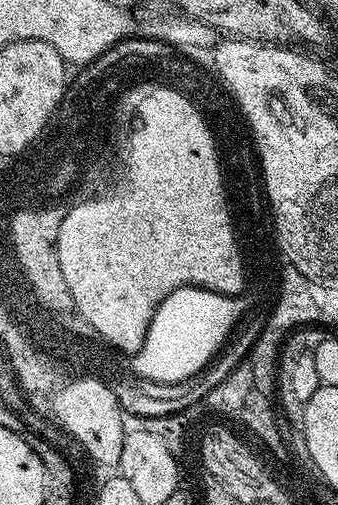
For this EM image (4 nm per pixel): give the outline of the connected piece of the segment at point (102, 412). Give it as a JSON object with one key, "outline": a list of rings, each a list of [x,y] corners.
{"outline":[[[80,375],[80,378],[77,376],[68,385],[59,400],[56,400],[56,409],[64,421],[70,422],[68,431],[71,440],[79,438],[92,448],[92,453],[101,461],[119,466],[126,432],[126,414],[120,408],[114,391],[110,391],[107,380],[89,375]]]}

